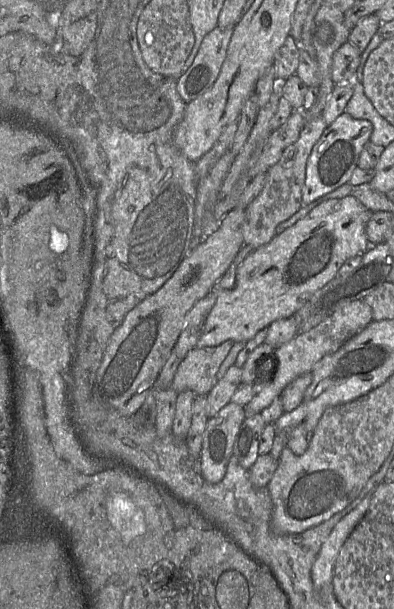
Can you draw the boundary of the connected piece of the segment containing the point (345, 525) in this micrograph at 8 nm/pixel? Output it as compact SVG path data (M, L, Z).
M371 493L367 494L356 508L344 516L332 528L330 534L322 543L311 569L311 578L315 590L319 590L332 582L338 552L352 530L363 518L369 507L371 496Z

